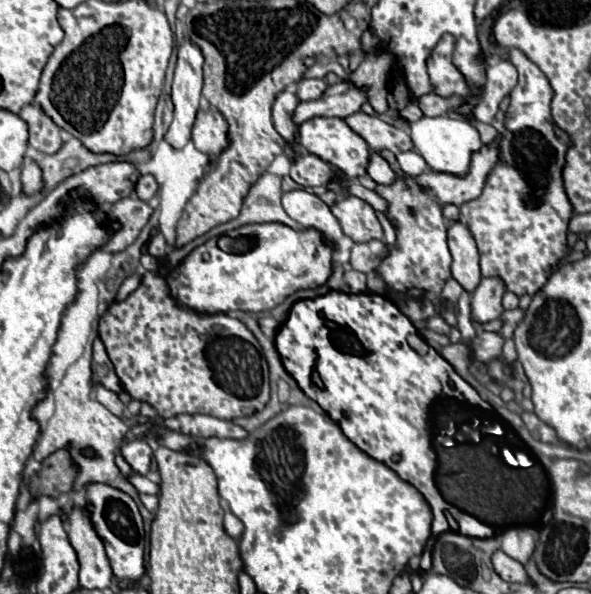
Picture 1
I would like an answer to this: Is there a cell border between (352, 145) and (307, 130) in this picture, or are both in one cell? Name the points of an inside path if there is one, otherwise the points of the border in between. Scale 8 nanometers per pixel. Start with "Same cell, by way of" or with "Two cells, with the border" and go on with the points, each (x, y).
Same cell, by way of (341, 134)

